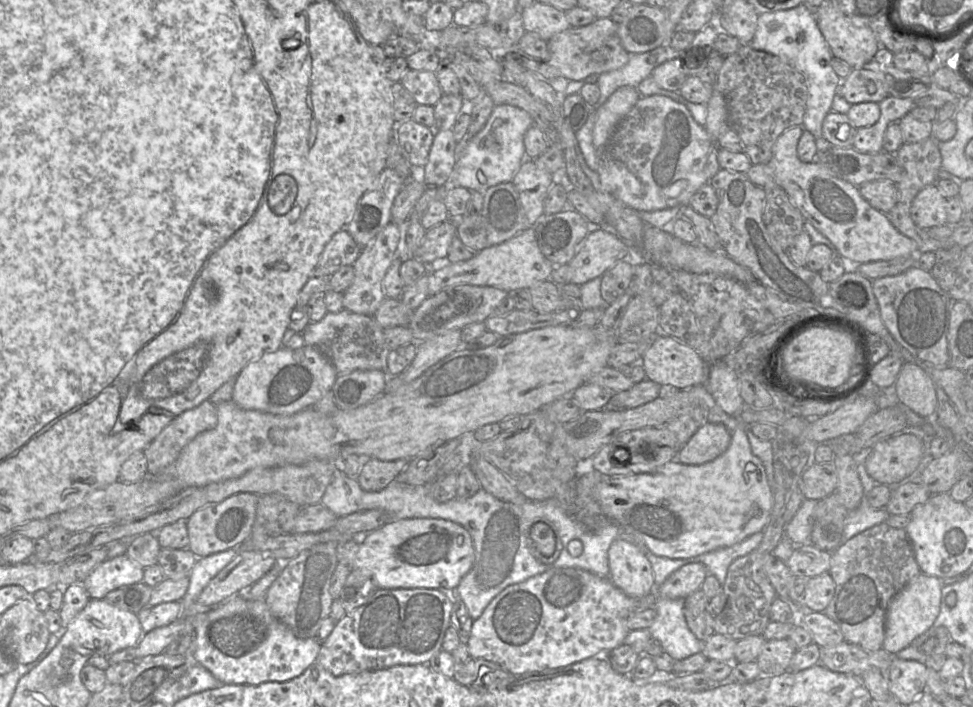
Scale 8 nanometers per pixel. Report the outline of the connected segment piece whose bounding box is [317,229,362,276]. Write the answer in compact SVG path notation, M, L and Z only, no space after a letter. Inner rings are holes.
M346 229L335 233L326 244L318 261L318 269L331 276L343 266L353 265L362 248Z

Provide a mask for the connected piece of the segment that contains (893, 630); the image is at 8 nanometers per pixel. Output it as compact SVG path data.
M920 572L892 598L886 613L884 650L896 654L933 625L940 611L941 589L939 578Z

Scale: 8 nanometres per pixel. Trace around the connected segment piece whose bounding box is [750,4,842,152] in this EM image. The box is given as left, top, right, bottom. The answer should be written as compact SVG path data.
M801 4L787 10L759 14L750 46L778 57L803 73L807 81L808 99L802 127L814 136L818 152L828 150L832 145L824 138L822 125L832 110L833 98L839 93L842 80L831 66L834 56L820 31L814 10Z

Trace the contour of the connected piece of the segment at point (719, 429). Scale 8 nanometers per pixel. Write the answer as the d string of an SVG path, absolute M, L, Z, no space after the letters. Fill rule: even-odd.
M706 422L683 445L675 459L689 465L701 465L723 454L731 442L731 432L721 423Z

